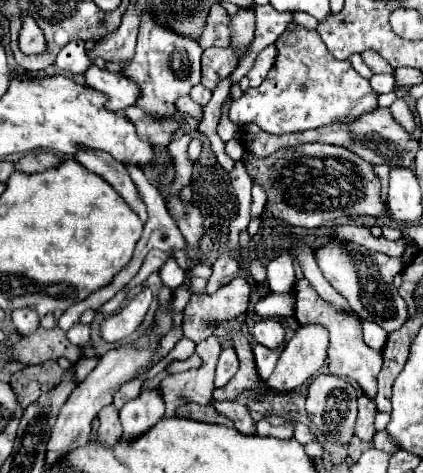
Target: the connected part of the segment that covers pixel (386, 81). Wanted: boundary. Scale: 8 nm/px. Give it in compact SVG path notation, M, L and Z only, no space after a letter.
M374 74L370 78L370 86L376 94L392 92L394 90L394 78L392 78L392 74Z

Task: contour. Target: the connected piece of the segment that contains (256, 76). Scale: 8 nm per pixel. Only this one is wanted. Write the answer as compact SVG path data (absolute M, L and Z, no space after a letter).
M272 44L272 46L266 46L266 48L258 54L258 58L256 58L256 62L254 62L254 70L248 72L250 86L258 86L258 84L266 78L268 70L272 68L274 58L276 58L276 46L274 46L274 44Z

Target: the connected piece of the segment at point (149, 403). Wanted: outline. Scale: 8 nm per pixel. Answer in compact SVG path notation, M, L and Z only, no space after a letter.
M142 388L140 396L134 400L128 400L120 410L120 422L124 428L124 438L132 438L148 426L154 426L164 416L164 398L160 396L160 390L146 390Z

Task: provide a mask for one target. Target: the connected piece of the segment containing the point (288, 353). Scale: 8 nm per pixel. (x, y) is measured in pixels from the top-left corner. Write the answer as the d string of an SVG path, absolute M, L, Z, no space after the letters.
M302 324L288 340L278 358L276 370L266 380L266 386L278 394L292 392L320 370L326 360L328 330L318 324Z

